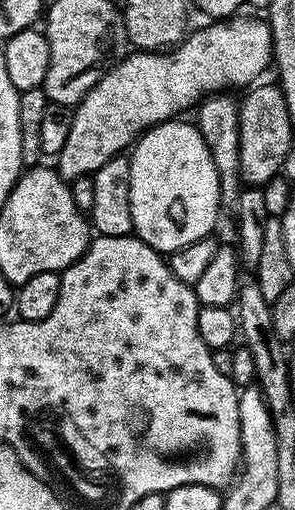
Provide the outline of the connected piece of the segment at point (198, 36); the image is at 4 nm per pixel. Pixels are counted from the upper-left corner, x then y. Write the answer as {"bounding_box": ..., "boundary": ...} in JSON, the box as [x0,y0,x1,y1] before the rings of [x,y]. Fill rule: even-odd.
{"bounding_box":[57,17,272,181],"boundary":[[[232,17],[222,21],[208,22],[208,27],[200,31],[192,30],[178,46],[168,50],[143,51],[128,53],[105,72],[101,81],[89,89],[89,93],[73,108],[73,126],[69,137],[57,157],[57,170],[61,178],[68,181],[82,175],[94,175],[105,161],[126,152],[135,140],[154,127],[157,123],[166,123],[168,119],[182,116],[209,95],[226,92],[227,87],[243,87],[254,84],[263,70],[272,66],[271,30],[262,18],[239,19]]]}

